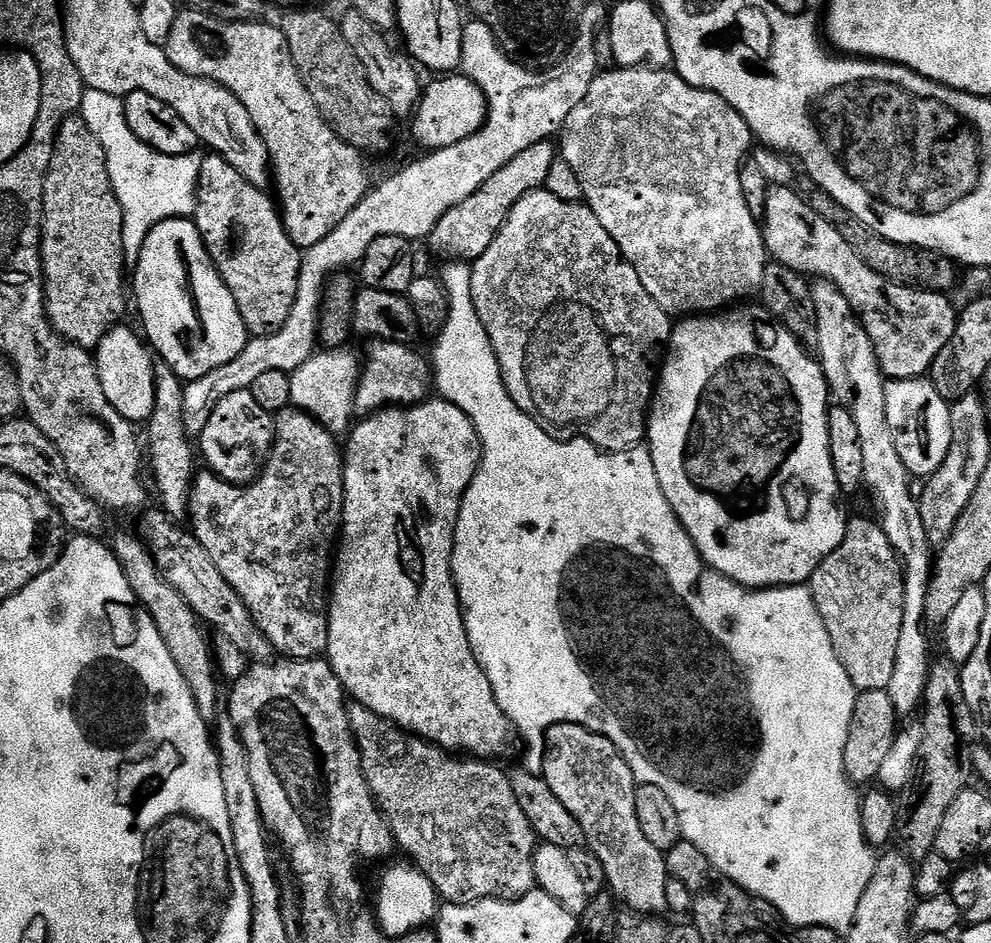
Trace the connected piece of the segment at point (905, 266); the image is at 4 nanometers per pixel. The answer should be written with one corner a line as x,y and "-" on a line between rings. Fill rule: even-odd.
819,190
813,192
813,196
807,197
808,205
818,214
822,214
822,218
826,218
826,222
830,222
834,226
834,230
838,230
838,234
842,234
842,238
846,238
846,242
850,242
854,254
858,254
858,258
862,258
862,262
866,262
866,266
870,266
870,270
874,270
874,274
882,274
882,278
907,288
925,290
935,288
944,290
947,289
947,284
955,282
958,268
953,261
935,252
927,252
924,248
915,248
912,244
890,242
886,238
882,238
882,234
870,230
870,226
866,226
866,222
858,222
858,218
854,218
854,214
850,214
850,210
846,210
840,204
835,204
830,198
830,194

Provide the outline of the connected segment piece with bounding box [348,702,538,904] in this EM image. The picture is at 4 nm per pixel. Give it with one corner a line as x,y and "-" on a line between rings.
355,702
348,704
348,717
360,748
364,777
388,819
399,851
404,851
407,859
430,878
441,901
473,904
479,900
517,900
537,887
534,854
538,837
530,818
518,806
518,798
514,798
514,786
510,786
505,769
495,768
495,763
480,758
461,758
446,752

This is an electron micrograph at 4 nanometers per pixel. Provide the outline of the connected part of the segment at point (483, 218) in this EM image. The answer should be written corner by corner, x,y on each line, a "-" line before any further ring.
552,140
538,142
530,146
530,150
522,150
518,158
510,158
510,162
506,162
498,174
486,178
486,182
482,182
482,186
466,198
466,202
458,202
458,206
442,214
430,237
433,250
440,256
448,256
444,258
452,262
475,262
479,256
486,254
486,250
490,250
490,242
494,242
498,230
502,230
517,202
528,192
544,188
546,174
550,174
550,166
554,166
557,158
558,148

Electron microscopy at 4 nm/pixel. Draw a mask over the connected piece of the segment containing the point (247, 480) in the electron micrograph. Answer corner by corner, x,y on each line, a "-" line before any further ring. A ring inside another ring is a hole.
251,390
226,394
218,406
210,414
210,422
200,431
198,437
198,452
209,469
223,478
228,484
246,485
252,484
268,465
268,459
272,453
272,444
276,441
273,413
262,410

